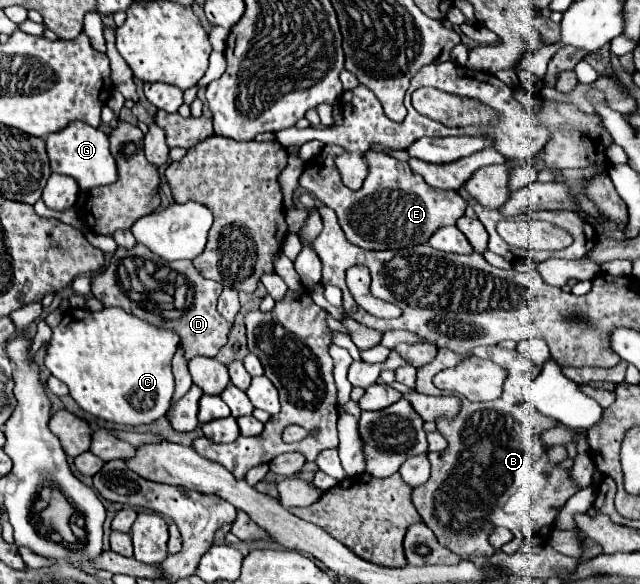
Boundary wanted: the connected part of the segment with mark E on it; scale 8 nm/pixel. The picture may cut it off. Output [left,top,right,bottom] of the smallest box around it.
[300,146,468,250]

